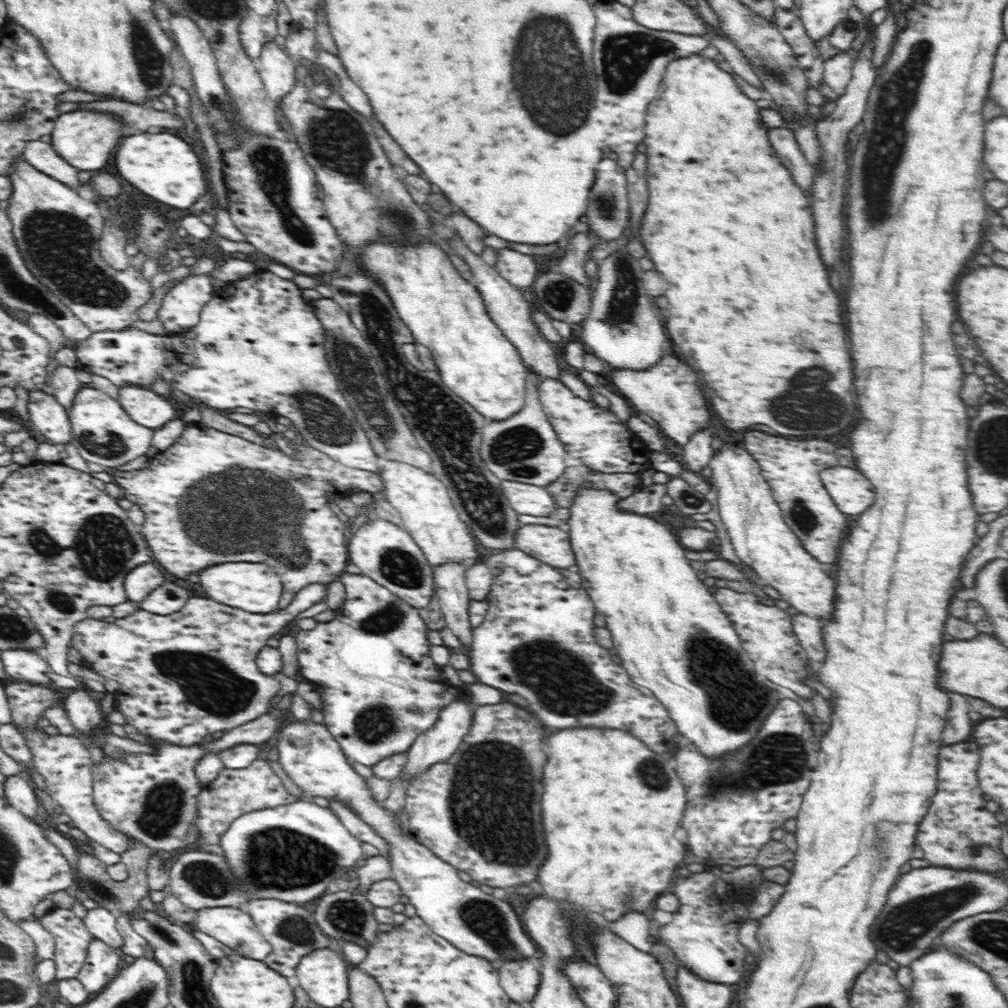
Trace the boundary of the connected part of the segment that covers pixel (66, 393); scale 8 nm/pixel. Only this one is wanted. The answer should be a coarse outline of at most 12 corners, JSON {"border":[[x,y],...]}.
{"border":[[55,359],[50,382],[54,398],[70,410],[84,384],[74,368]]}

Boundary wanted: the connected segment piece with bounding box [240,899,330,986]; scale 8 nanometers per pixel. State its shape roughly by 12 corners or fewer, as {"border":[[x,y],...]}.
{"border":[[277,899],[248,901],[272,952],[264,962],[295,986],[300,960],[330,940],[313,914]]}

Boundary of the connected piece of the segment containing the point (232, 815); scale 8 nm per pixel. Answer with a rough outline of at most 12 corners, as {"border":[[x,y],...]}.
{"border":[[259,757],[224,768],[197,796],[203,850],[252,810],[296,802]]}

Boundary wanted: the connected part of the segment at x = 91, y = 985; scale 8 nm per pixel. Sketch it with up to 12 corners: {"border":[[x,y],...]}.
{"border":[[93,938],[77,979],[93,997],[112,982],[120,952]]}

